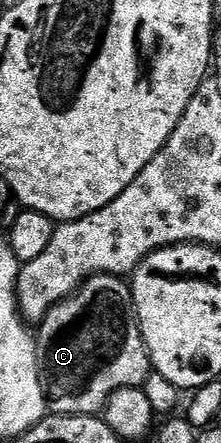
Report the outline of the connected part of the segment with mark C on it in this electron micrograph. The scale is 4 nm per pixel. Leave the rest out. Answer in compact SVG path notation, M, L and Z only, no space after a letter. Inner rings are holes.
M99 273L95 277L90 277L75 293L70 293L60 305L54 305L45 315L45 319L38 322L37 340L35 343L35 354L39 360L39 378L43 393L47 396L47 408L52 414L62 415L65 417L89 417L98 414L107 406L107 401L117 391L122 389L138 389L149 379L153 372L151 368L151 356L145 347L145 339L141 335L139 320L135 314L135 304L131 298L130 284L122 277L111 277L108 273Z

